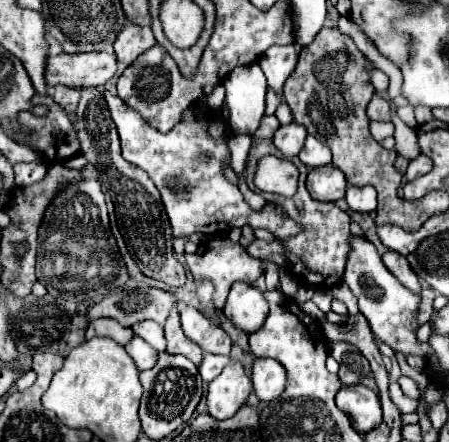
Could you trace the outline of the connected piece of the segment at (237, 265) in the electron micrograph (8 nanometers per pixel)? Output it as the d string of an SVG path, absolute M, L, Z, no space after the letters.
M217 237L217 239L209 239L209 241L199 243L199 249L195 253L185 253L185 261L189 271L193 273L193 279L201 277L201 279L209 279L213 283L213 287L215 287L213 303L217 309L223 309L227 293L229 293L233 283L237 283L237 281L247 282L247 279L251 278L249 281L252 282L248 284L252 285L263 275L263 261L251 257L245 251L245 247L241 247L239 243L233 243L229 237Z

